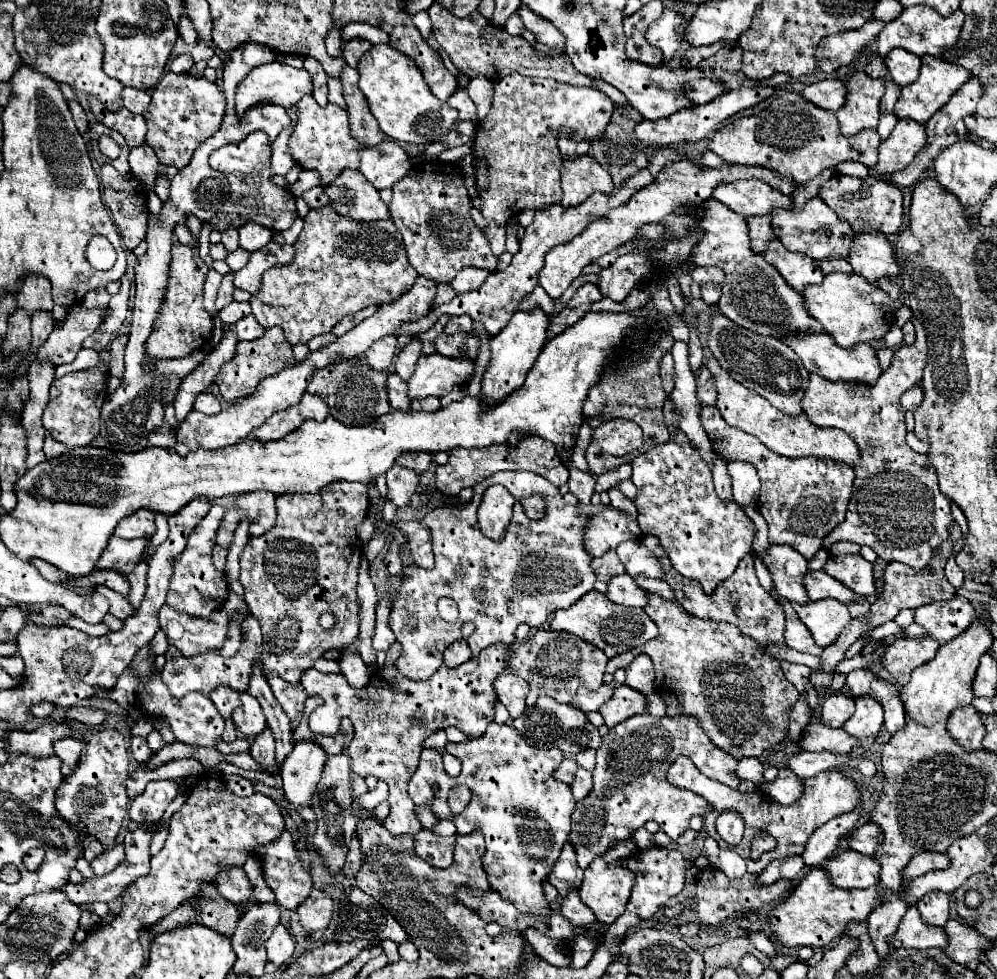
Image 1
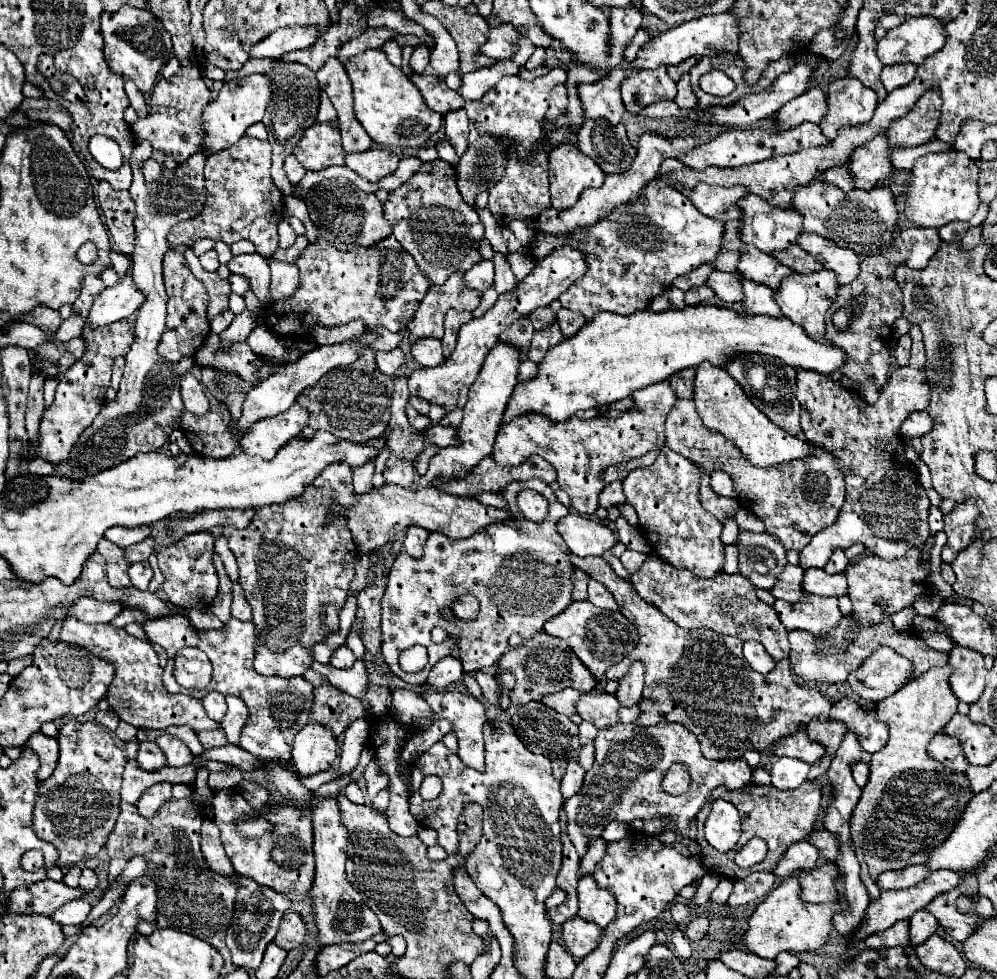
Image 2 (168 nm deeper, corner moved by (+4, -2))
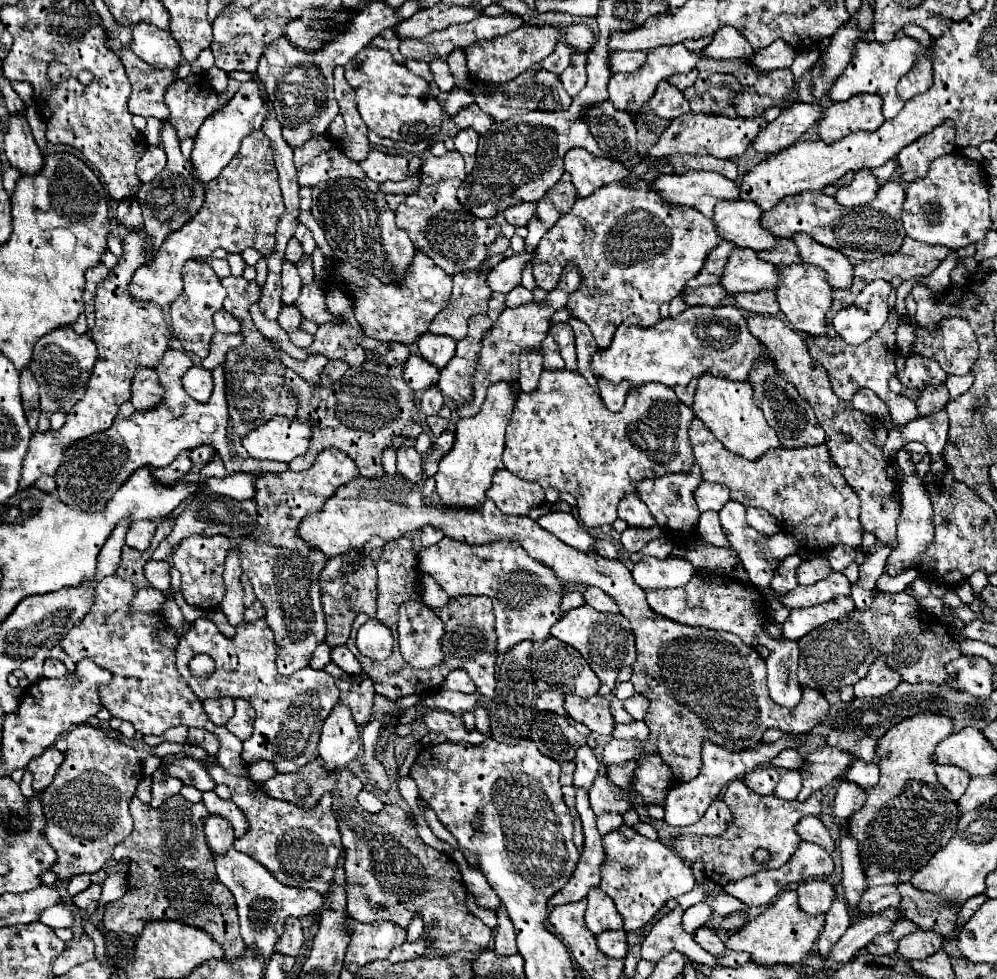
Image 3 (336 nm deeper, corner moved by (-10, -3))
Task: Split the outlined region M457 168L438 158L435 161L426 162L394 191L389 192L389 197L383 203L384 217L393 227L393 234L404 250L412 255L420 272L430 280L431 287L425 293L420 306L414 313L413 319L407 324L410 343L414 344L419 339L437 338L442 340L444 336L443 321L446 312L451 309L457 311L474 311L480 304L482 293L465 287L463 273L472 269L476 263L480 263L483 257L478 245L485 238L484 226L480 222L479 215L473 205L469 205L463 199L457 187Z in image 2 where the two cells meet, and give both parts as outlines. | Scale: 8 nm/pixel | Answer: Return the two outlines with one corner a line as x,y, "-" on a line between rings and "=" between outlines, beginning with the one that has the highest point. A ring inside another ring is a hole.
440,158
423,163
408,181
390,191
387,201
383,203
384,217
392,224
393,234
402,248
412,255
422,275
430,280
431,286
441,286
450,275
466,273
483,260
478,245
485,238
484,226
475,207
464,201
457,187
456,175
457,168
=
463,273
450,275
441,286
431,286
417,307
413,319
407,324
410,343
425,338
442,340
446,312
451,309
474,311
480,304
482,295
480,291
465,287

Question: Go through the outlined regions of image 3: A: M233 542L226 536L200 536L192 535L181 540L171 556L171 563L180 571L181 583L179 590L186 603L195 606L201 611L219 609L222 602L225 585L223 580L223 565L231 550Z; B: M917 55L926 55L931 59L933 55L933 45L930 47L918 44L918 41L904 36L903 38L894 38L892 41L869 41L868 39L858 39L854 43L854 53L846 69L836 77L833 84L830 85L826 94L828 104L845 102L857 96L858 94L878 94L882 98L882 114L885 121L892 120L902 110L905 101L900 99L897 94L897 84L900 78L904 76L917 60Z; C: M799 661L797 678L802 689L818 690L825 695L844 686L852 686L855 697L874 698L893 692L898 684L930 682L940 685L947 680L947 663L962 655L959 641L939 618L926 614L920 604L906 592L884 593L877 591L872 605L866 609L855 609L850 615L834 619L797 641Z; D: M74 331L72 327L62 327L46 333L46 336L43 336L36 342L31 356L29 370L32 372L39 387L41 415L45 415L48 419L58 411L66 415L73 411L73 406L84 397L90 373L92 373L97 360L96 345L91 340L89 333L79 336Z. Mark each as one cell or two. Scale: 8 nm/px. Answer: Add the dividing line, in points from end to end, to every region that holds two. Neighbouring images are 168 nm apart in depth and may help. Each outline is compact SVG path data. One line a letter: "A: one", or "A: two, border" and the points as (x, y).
A: one
B: one
C: two, border (902, 680), (899, 671), (892, 668), (881, 655), (852, 686)
D: one

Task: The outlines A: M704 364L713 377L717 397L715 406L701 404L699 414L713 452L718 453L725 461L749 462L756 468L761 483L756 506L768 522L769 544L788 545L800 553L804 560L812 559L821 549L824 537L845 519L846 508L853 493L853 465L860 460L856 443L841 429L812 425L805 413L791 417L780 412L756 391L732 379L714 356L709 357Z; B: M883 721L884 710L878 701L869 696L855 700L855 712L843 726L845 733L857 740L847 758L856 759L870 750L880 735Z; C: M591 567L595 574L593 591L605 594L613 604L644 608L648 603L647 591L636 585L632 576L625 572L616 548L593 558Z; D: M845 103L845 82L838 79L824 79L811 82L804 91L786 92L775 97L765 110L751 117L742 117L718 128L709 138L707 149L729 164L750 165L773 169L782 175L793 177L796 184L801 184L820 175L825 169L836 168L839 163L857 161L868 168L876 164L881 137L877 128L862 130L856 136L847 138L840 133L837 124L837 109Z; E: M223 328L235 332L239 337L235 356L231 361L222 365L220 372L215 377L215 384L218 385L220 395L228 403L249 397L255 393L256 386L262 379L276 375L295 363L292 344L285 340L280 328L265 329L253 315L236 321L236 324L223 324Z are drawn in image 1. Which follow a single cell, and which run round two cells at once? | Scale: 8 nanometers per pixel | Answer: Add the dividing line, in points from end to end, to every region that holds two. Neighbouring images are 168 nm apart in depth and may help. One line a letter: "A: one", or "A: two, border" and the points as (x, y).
A: two, border (715, 405), (729, 424), (755, 436), (781, 456), (823, 456), (836, 458), (852, 466)
B: one
C: two, border (624, 572), (614, 574), (607, 581), (605, 593)
D: two, border (801, 93), (813, 105), (835, 111)
E: two, border (265, 329), (263, 334), (257, 339), (239, 341)

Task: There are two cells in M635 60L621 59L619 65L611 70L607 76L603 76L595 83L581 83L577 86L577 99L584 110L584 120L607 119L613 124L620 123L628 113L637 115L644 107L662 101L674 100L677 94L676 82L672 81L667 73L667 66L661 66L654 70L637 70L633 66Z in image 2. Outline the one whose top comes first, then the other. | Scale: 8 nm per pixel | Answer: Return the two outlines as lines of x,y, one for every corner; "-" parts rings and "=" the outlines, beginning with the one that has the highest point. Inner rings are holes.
621,59
618,67
626,73
626,78
621,86
621,99
628,113
637,115
644,107
662,101
663,99
674,100
677,94
676,82
672,81
667,73
667,66
661,66
654,70
637,70
633,66
635,60
=
615,67
607,76
595,83
581,83
577,86
577,99
584,110
584,120
607,119
613,124
624,117
625,104
621,99
621,86
626,78
622,69

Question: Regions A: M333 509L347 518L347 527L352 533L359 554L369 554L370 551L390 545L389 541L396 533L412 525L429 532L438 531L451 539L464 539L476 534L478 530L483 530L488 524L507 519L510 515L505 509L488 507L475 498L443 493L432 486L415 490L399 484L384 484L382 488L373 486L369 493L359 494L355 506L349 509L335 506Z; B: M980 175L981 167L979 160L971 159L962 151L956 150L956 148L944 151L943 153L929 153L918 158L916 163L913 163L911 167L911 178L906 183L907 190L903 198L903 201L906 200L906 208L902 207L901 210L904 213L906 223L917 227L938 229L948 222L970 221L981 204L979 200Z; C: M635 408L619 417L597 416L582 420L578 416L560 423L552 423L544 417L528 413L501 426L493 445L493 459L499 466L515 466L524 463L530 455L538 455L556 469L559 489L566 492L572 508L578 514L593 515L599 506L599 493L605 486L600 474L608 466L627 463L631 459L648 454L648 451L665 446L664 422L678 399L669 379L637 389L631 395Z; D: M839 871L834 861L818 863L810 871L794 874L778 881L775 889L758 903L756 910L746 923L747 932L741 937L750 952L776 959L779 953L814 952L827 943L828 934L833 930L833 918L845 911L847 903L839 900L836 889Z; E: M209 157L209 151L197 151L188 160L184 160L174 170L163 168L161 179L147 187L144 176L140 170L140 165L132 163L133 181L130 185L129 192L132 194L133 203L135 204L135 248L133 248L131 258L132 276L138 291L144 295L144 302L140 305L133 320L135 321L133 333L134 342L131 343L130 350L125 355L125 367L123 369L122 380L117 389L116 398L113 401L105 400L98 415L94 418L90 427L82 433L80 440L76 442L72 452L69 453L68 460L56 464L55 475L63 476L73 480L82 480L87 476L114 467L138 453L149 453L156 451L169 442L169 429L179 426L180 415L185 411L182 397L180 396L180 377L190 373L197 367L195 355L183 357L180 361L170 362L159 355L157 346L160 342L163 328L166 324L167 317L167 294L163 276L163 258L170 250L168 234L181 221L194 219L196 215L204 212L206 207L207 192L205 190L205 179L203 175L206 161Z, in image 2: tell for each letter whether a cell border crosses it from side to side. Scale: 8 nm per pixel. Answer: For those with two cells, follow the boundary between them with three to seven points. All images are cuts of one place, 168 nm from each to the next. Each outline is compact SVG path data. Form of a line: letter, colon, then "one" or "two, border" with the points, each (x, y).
A: one
B: one
C: one
D: two, border (798, 874), (800, 879), (800, 896), (805, 901), (825, 902), (838, 900)
E: one

